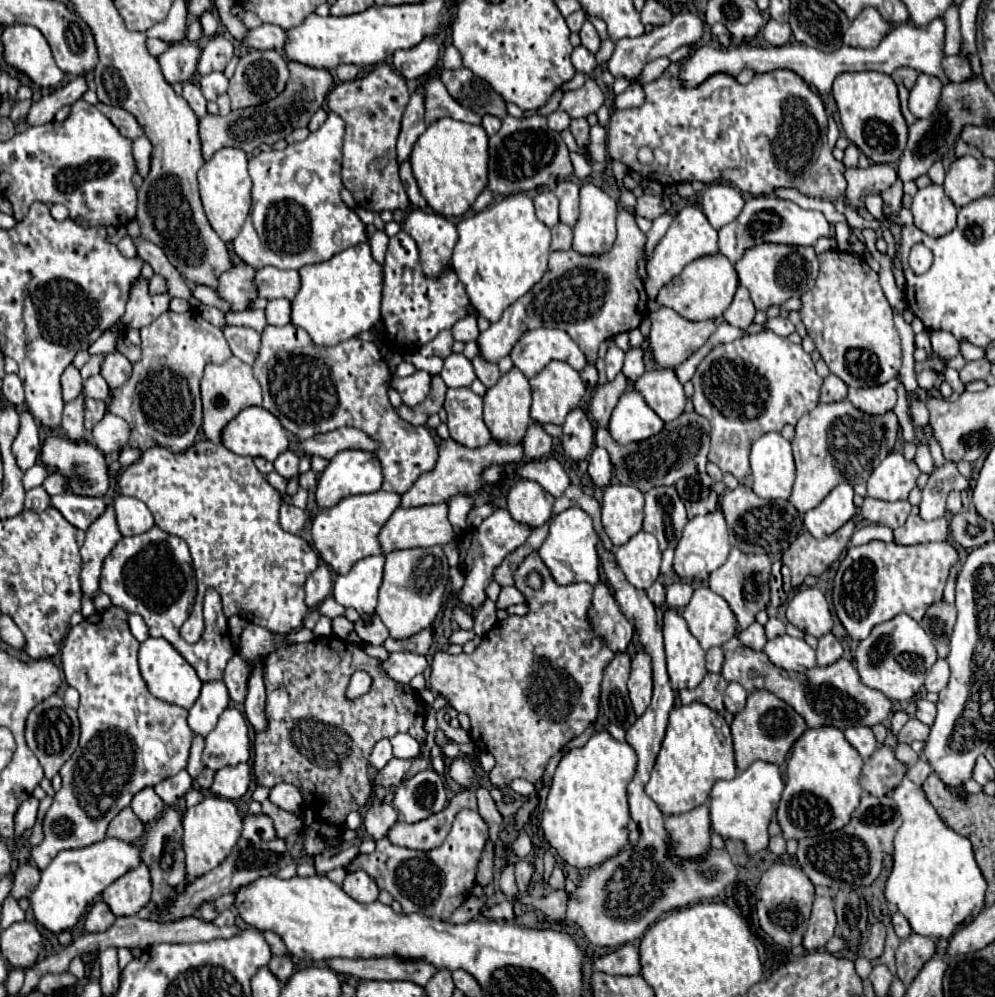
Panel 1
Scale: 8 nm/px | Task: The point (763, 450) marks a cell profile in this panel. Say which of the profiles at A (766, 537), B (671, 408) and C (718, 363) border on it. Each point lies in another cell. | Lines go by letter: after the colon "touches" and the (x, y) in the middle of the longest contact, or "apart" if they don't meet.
A: touches (765, 497)
B: apart
C: touches (750, 452)

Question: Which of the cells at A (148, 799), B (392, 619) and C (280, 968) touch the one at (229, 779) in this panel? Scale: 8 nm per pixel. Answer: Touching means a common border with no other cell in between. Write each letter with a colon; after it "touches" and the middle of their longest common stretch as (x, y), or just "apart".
A: apart
B: apart
C: apart

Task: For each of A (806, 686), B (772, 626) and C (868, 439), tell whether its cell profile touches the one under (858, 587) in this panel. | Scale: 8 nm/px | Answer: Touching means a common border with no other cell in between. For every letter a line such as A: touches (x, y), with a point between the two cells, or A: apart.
A: apart
B: apart
C: apart

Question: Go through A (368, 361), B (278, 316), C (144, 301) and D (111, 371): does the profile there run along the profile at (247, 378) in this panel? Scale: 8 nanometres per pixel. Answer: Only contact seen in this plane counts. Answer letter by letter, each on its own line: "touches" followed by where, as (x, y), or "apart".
A: touches (259, 385)
B: apart
C: apart
D: apart

